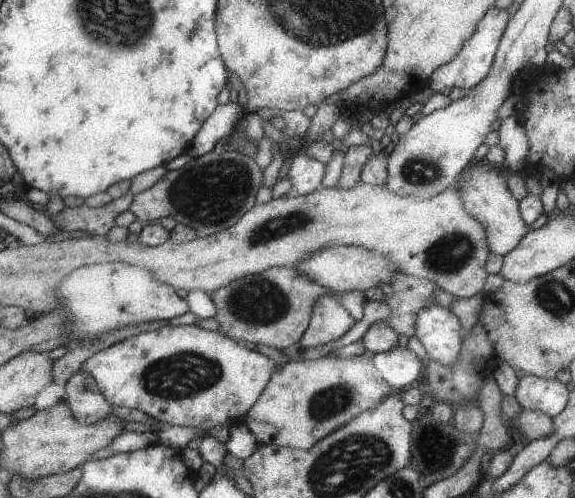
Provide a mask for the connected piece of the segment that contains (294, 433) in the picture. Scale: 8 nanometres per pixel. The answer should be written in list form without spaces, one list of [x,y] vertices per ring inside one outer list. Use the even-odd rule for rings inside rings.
[[[365,355],[337,359],[320,357],[289,361],[273,372],[272,379],[243,419],[258,445],[274,443],[295,449],[311,449],[320,439],[337,431],[353,417],[379,407],[392,391],[382,380],[373,361]]]

